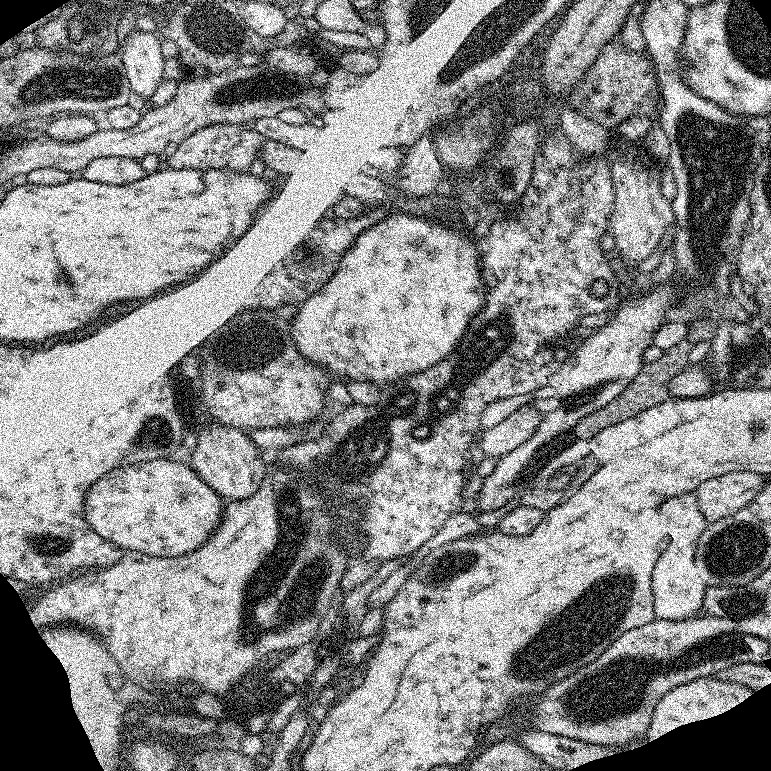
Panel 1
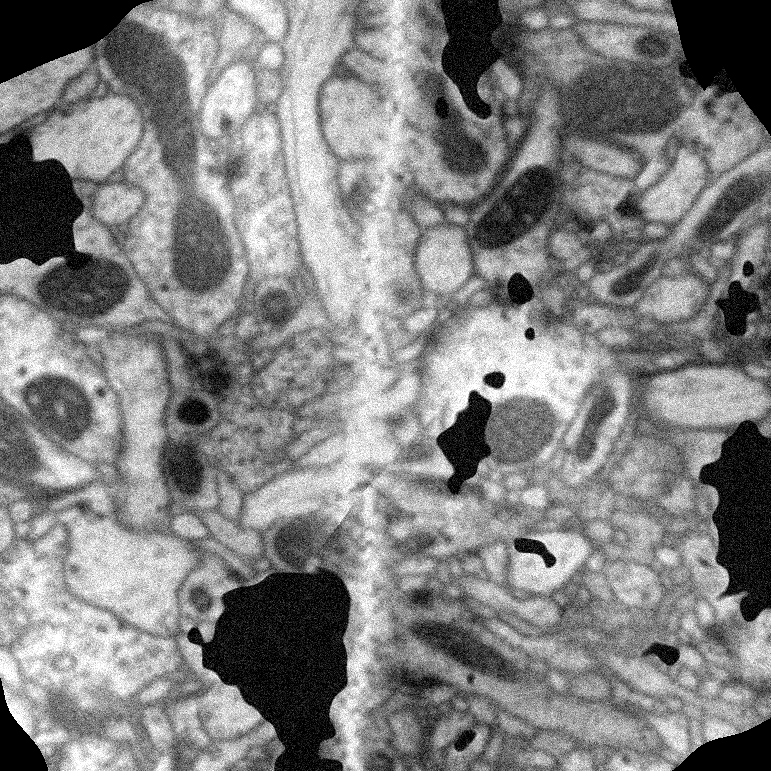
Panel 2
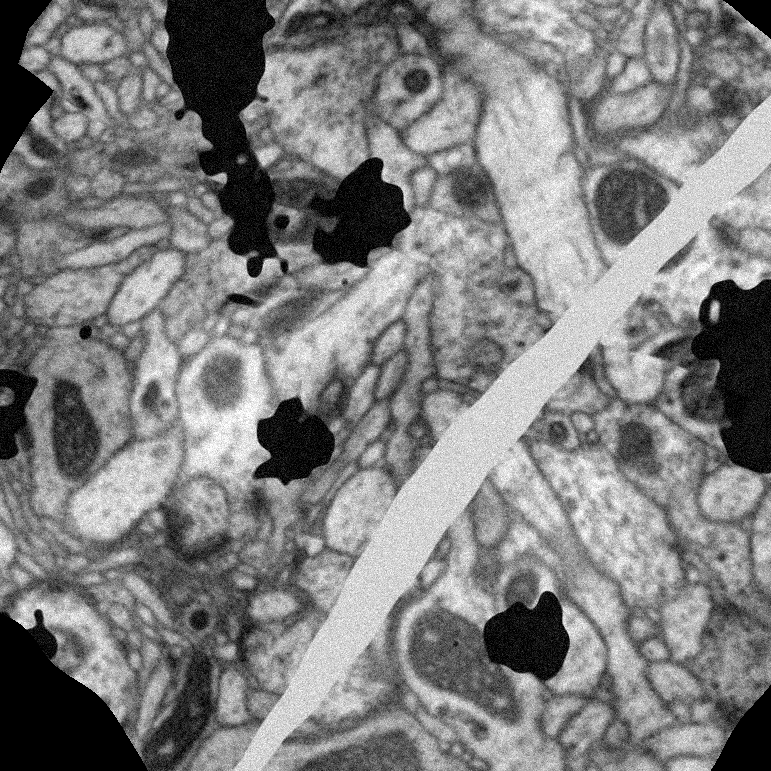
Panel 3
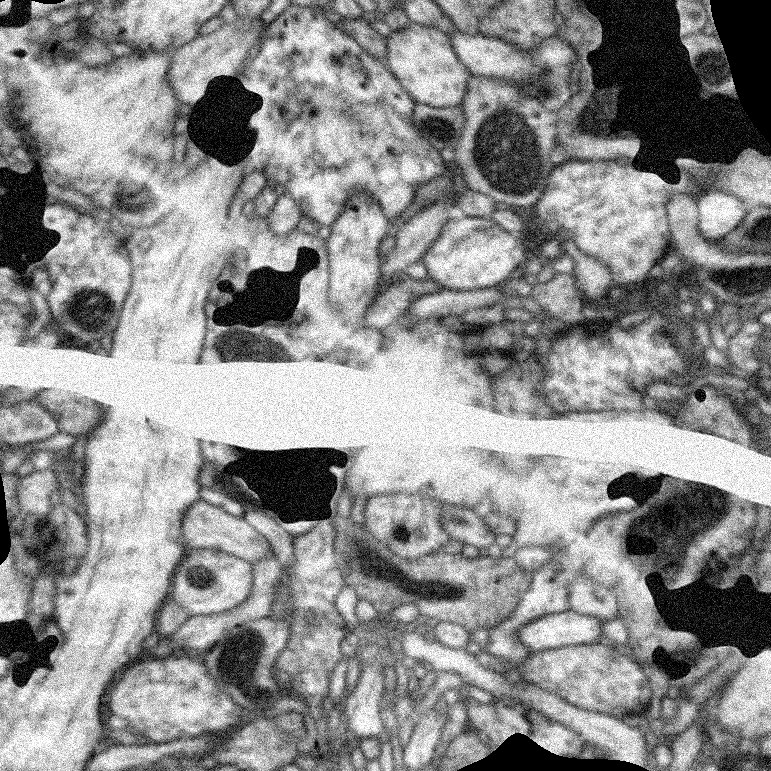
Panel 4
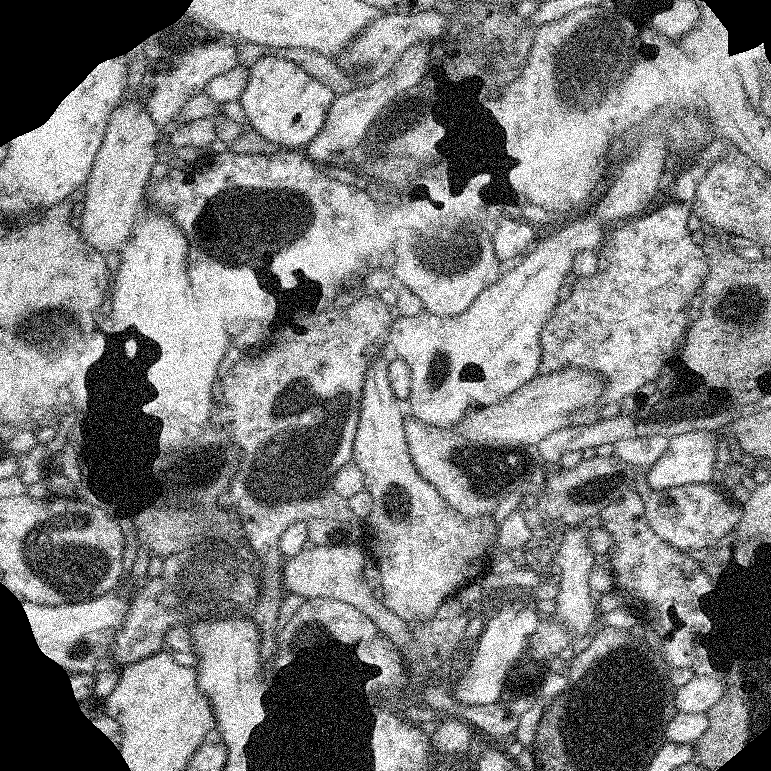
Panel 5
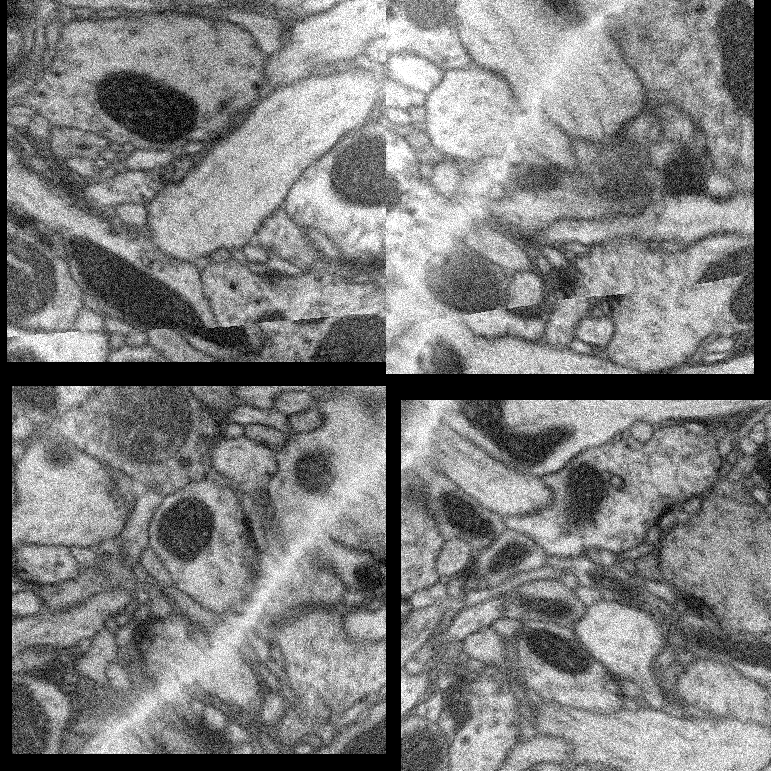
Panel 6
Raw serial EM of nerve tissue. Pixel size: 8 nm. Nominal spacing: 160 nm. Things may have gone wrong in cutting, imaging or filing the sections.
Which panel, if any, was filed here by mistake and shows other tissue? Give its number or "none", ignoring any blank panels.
1

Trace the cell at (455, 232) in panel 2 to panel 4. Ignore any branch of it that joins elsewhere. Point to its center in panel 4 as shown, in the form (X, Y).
(475, 252)

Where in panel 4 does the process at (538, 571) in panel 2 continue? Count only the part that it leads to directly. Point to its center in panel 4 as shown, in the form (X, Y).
(546, 632)

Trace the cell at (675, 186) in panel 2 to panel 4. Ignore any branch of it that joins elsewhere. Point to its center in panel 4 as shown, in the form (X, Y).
(718, 214)

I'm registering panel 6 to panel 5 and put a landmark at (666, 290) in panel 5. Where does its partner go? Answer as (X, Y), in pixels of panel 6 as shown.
(677, 477)

